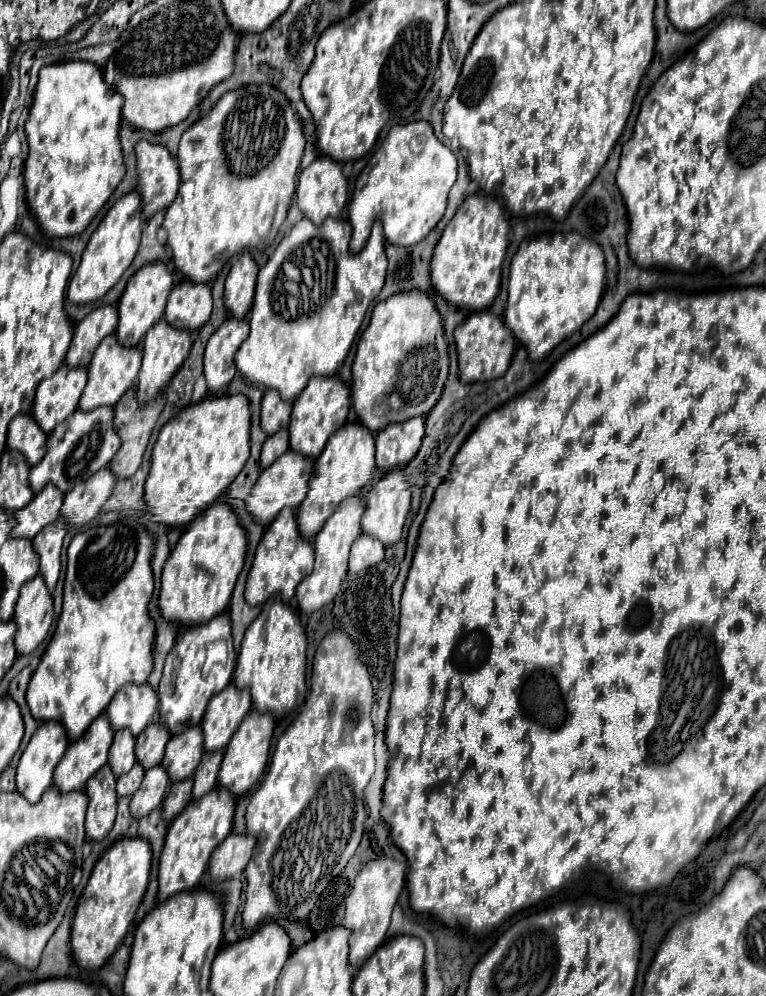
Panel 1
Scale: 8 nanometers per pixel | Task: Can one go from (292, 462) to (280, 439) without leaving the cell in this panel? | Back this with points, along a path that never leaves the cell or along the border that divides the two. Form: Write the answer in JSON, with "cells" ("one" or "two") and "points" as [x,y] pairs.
{"cells":"two","points":[[262,469],[270,467],[279,457],[283,456],[283,453],[286,453],[290,448]]}

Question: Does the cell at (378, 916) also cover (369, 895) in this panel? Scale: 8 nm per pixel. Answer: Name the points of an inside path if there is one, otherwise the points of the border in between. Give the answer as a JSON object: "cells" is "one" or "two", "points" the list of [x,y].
{"cells":"one","points":[[381,904]]}

